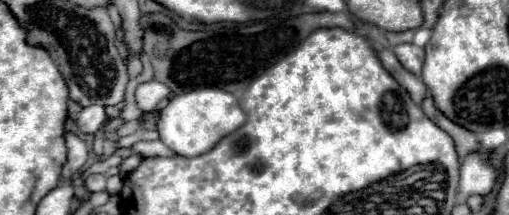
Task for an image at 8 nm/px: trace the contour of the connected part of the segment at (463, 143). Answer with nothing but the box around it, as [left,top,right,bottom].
[422,95,478,159]

